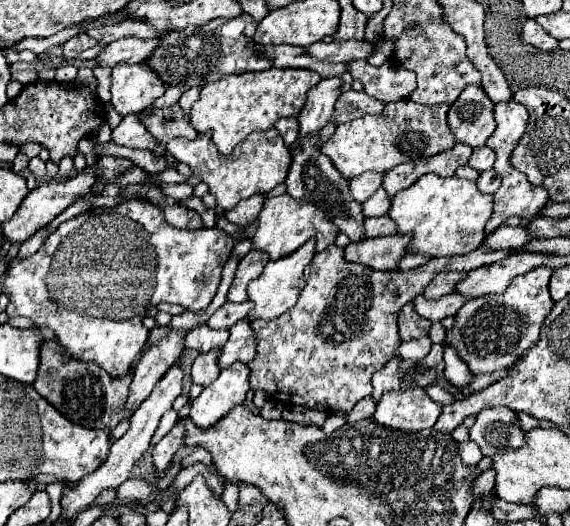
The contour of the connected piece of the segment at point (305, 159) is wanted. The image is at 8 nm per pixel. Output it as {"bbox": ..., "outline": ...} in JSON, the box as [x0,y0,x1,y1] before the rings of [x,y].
{"bbox":[287,123,363,241],"outline":[[[327,123],[317,137],[307,139],[305,147],[301,147],[301,141],[297,139],[295,145],[291,147],[291,167],[289,167],[289,175],[287,175],[287,193],[295,199],[301,199],[305,203],[313,203],[317,205],[321,211],[325,211],[325,215],[329,215],[329,219],[339,227],[339,231],[343,231],[351,241],[361,241],[363,239],[363,231],[361,231],[361,223],[363,223],[363,213],[361,213],[361,205],[357,201],[353,201],[351,191],[349,191],[349,181],[343,179],[339,175],[339,171],[333,167],[333,163],[321,153],[321,145],[335,133],[335,123]]]}

